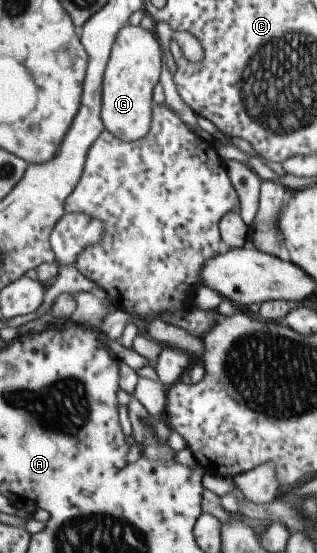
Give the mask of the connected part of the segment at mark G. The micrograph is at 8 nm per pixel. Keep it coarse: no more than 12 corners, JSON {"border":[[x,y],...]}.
{"border":[[128,23],[101,77],[100,120],[117,139],[149,131],[161,71],[153,31]]}

